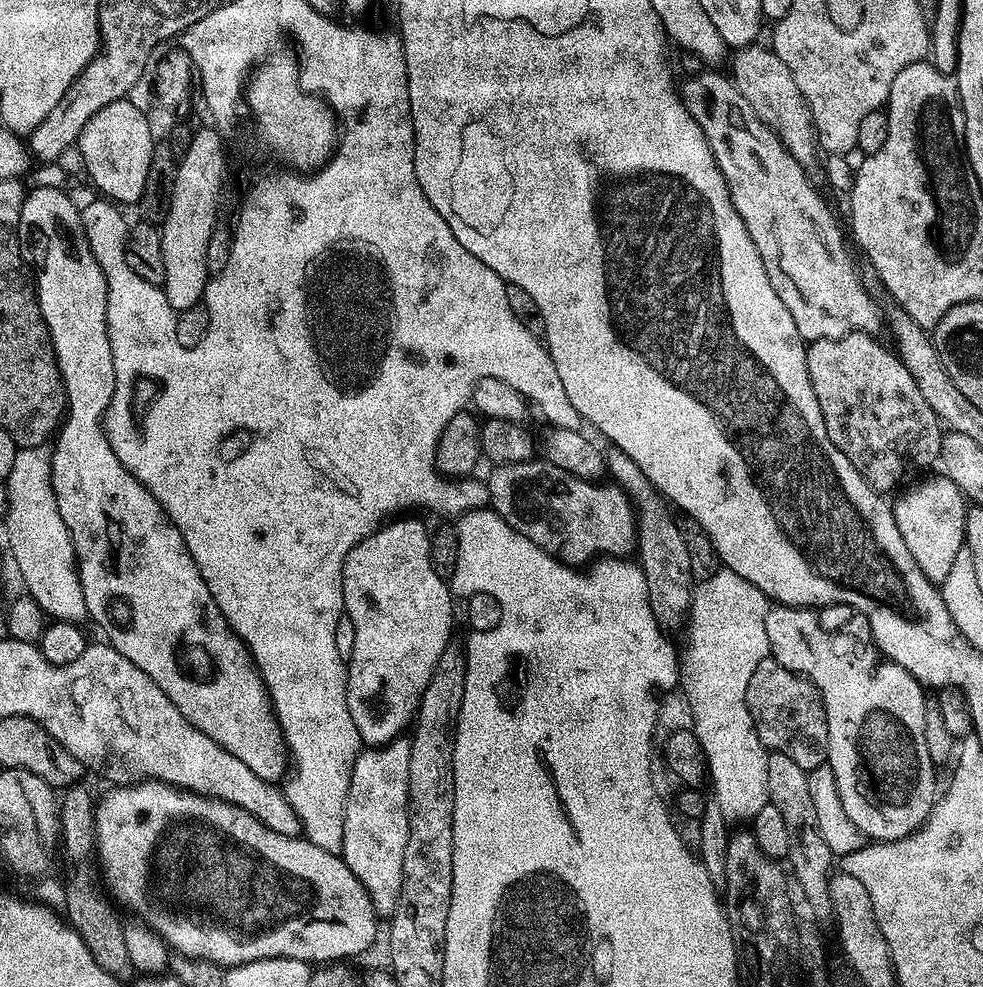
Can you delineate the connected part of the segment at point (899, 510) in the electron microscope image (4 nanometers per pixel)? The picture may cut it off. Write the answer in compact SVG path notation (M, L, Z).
M943 474L927 476L920 478L925 478L925 480L918 481L913 488L905 487L903 489L905 492L892 504L892 513L894 522L898 526L898 534L902 534L902 542L906 542L906 550L910 550L914 562L920 567L922 574L926 574L929 582L939 586L943 584L946 574L950 574L950 566L954 566L954 558L958 558L958 550L965 547L966 544L964 535L966 498L962 494L962 490L958 490L958 486L954 486L954 482L950 482L948 476Z

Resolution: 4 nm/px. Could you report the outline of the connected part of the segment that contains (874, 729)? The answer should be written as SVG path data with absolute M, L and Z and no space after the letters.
M773 603L766 610L766 638L768 639L768 651L771 659L777 660L786 670L798 672L805 676L812 685L820 691L820 696L824 699L824 713L826 714L826 726L828 727L828 758L826 763L834 770L834 791L842 798L842 807L846 809L846 815L850 817L850 822L858 826L858 830L869 841L880 840L879 842L891 842L900 840L904 836L911 836L932 813L932 805L938 799L938 788L936 792L936 772L937 765L932 763L930 753L926 751L926 714L924 713L925 689L906 670L895 666L888 668L876 668L878 652L875 647L863 644L856 636L847 636L844 632L827 632L820 625L820 620L815 611L807 608L795 608L789 604Z

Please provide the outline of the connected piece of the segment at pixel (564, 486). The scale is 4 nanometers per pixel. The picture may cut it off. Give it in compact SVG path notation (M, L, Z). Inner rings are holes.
M533 458L521 464L502 464L493 467L491 471L492 473L486 476L491 511L497 512L508 525L518 530L518 534L530 538L534 546L550 553L561 564L584 566L601 554L610 558L624 558L629 555L628 551L631 553L635 549L634 509L621 488L599 488L599 483L578 478L544 458Z

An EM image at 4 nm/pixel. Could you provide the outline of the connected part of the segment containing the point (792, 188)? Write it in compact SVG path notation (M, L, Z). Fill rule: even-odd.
M704 70L708 72L700 72L697 74L697 76L692 76L689 78L688 81L685 82L685 84L682 84L682 99L684 101L684 105L686 106L686 110L690 110L690 114L694 118L694 122L698 122L698 126L702 126L702 134L706 134L706 142L708 143L707 148L712 151L714 154L714 158L718 162L718 166L722 170L722 174L726 178L726 182L728 183L728 189L730 190L732 194L732 200L735 202L736 209L738 210L740 217L742 218L742 222L746 226L746 230L750 234L750 238L754 238L754 246L758 246L758 254L762 258L762 262L766 266L766 274L770 278L770 286L774 286L774 294L778 294L778 298L782 298L782 306L786 306L786 310L790 310L790 318L794 318L794 326L798 330L798 334L802 337L802 339L806 342L811 342L813 340L826 340L829 338L835 338L845 332L866 332L871 333L873 331L872 327L875 326L876 323L881 323L882 316L880 313L880 316L878 313L876 313L876 304L874 301L871 300L870 297L868 297L868 292L866 289L864 289L864 284L862 281L860 281L860 276L858 273L856 273L856 268L854 265L852 265L852 260L850 257L848 257L848 248L846 245L844 245L844 234L846 238L846 232L844 229L844 232L842 229L840 229L840 224L838 221L836 221L836 216L834 213L831 212L830 209L828 209L828 204L826 201L823 200L822 197L819 196L818 193L816 193L816 188L814 185L811 184L810 181L808 181L809 173L799 164L792 155L790 155L786 149L784 149L784 143L778 139L776 135L772 133L770 129L766 127L766 125L760 121L758 118L758 114L755 112L755 110L750 106L750 102L746 102L746 98L742 98L742 94L739 92L739 90L736 88L735 83L727 75L724 76L722 73L720 73L720 70Z

